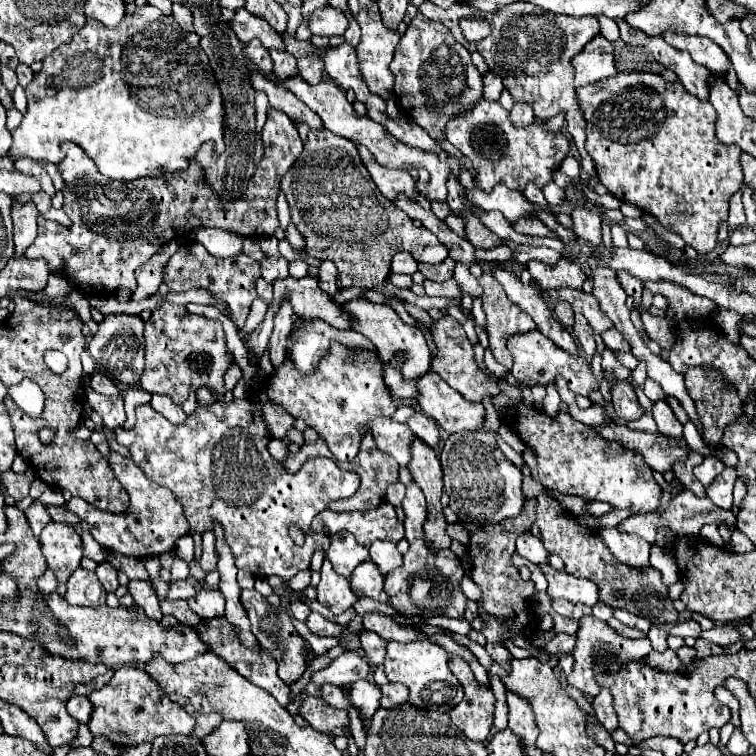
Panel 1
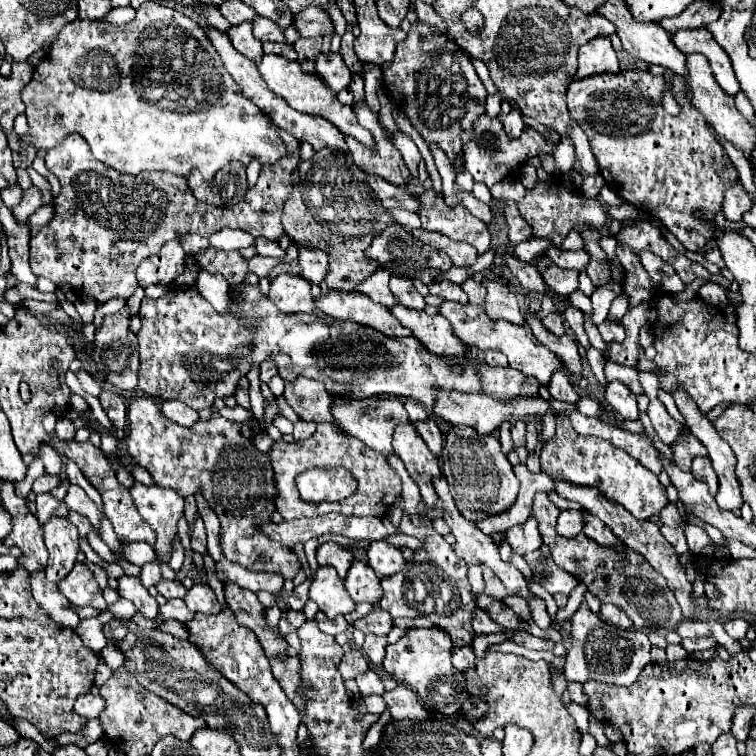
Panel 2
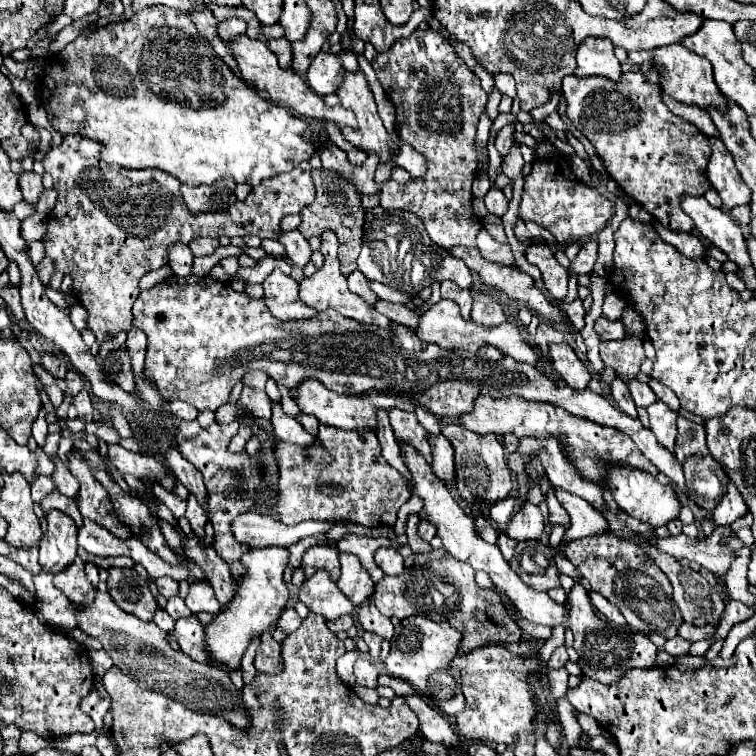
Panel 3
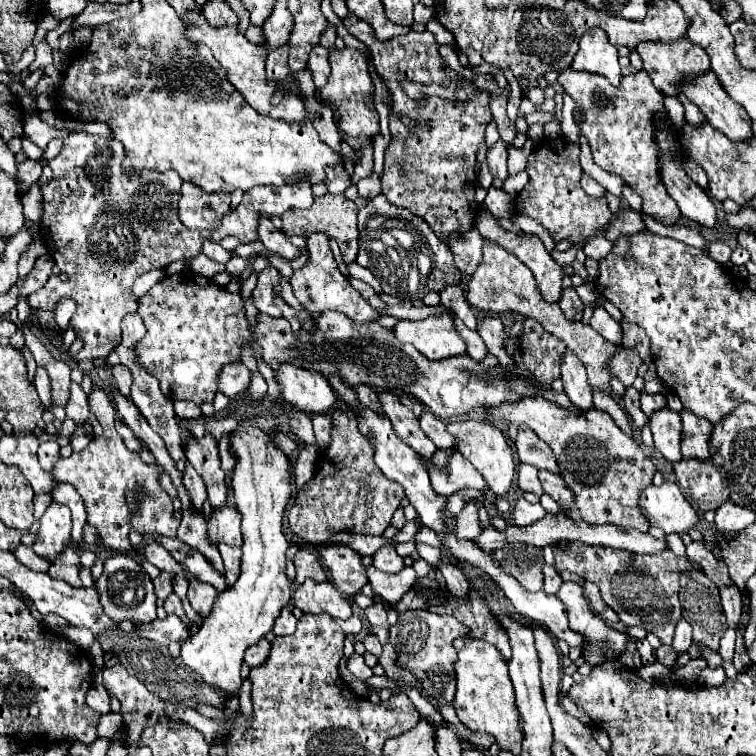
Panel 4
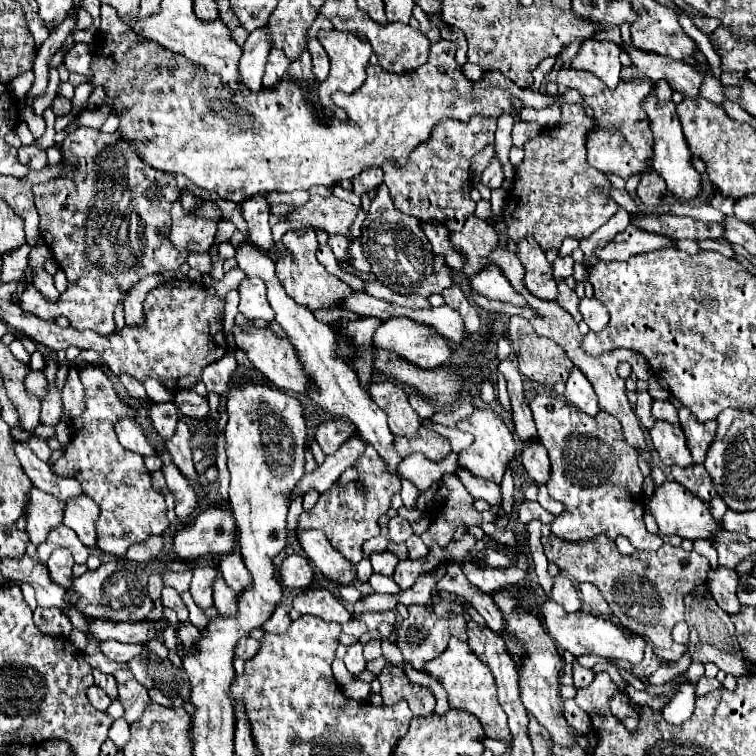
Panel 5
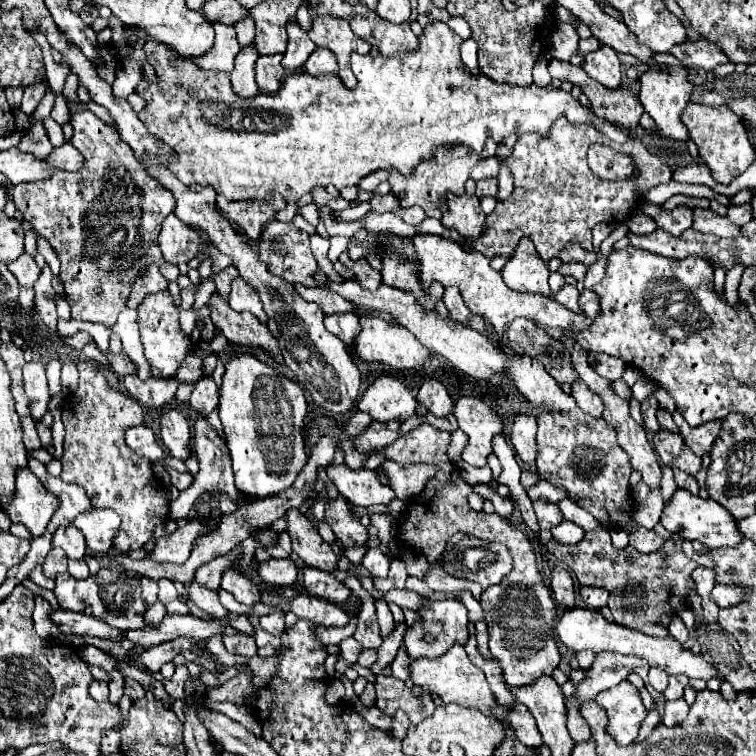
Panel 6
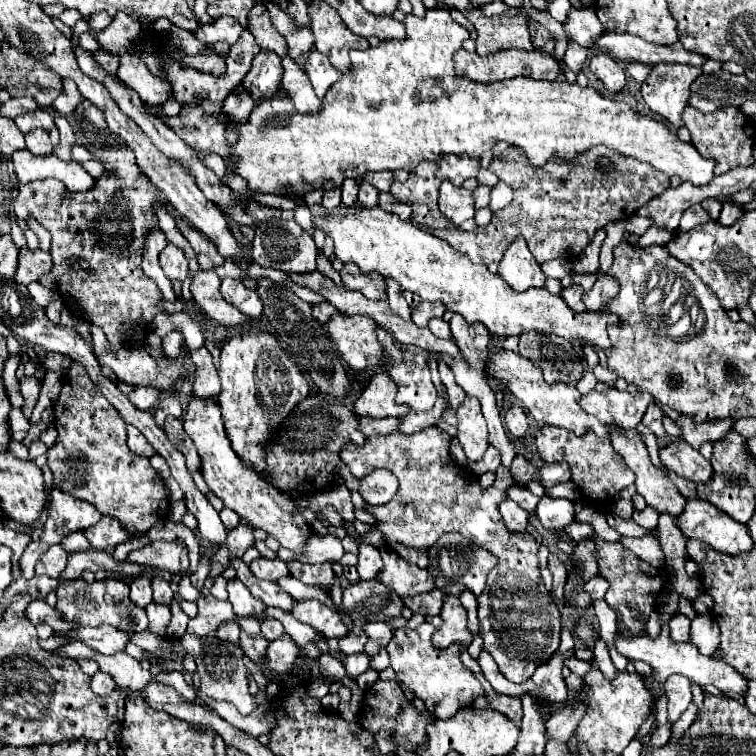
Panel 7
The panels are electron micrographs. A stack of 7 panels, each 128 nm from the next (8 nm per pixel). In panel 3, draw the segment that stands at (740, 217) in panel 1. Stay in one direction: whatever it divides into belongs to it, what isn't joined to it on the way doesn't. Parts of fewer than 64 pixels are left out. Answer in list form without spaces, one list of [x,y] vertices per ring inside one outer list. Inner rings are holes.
[[[708,136],[710,140],[710,156],[708,156],[708,166],[706,166],[706,174],[710,184],[716,188],[718,196],[722,198],[724,208],[732,208],[738,204],[748,204],[750,200],[750,192],[748,186],[744,184],[744,180],[740,178],[740,172],[734,166],[732,154],[724,148],[722,140],[716,136]]]

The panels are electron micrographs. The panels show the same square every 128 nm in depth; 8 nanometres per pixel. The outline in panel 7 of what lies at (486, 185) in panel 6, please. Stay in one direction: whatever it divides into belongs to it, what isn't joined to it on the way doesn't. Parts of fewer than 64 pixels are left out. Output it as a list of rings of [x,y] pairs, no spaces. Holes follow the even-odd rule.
[[[478,186],[474,192],[474,208],[486,208],[488,200],[490,200],[490,188],[488,186]]]

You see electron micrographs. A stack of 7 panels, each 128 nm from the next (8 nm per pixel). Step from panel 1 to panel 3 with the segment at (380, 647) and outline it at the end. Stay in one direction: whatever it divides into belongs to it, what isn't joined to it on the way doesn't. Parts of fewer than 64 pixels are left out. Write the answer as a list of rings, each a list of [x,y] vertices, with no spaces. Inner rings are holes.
[[[364,632],[364,642],[368,644],[370,648],[370,656],[372,658],[378,658],[380,656],[380,644],[382,644],[382,638],[378,634],[370,634],[370,632]]]

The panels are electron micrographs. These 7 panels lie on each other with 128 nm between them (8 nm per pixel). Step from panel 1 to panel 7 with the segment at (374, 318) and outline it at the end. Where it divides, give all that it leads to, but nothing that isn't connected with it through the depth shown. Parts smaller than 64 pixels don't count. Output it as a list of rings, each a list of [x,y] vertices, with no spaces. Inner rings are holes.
[[[270,218],[260,224],[256,224],[256,236],[252,242],[252,258],[264,268],[278,268],[282,272],[312,272],[316,266],[318,248],[312,240],[312,236],[302,230],[294,220],[284,218]]]

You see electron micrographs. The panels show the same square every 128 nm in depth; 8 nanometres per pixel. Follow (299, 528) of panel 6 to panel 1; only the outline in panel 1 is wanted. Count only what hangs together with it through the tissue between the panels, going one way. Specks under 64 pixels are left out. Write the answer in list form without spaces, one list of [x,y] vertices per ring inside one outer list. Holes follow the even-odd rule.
[[[370,560],[362,562],[350,576],[352,590],[358,598],[372,598],[378,602],[388,602],[388,594],[384,592],[384,576]]]

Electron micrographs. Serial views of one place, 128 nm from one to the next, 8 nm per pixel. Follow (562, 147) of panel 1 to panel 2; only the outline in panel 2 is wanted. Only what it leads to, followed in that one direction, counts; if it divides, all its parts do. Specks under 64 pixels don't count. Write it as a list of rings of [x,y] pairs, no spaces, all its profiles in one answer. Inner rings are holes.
[[[480,116],[480,120],[476,120],[476,128],[474,128],[474,136],[468,144],[464,144],[464,160],[466,160],[466,170],[474,176],[476,182],[484,182],[488,188],[492,188],[492,184],[514,176],[520,166],[524,164],[524,160],[528,156],[536,156],[538,152],[554,152],[554,146],[548,144],[534,128],[526,128],[522,132],[520,138],[510,140],[504,130],[502,130],[502,122],[498,118],[488,118],[488,116]]]

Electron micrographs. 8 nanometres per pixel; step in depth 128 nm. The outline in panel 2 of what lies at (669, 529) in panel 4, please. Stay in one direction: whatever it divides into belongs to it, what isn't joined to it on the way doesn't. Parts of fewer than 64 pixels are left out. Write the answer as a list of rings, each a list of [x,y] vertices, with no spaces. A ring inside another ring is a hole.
[[[558,416],[556,434],[550,442],[544,444],[540,464],[542,472],[550,474],[552,478],[562,476],[572,484],[596,486],[608,500],[622,504],[638,520],[650,520],[652,516],[658,516],[660,510],[670,502],[666,496],[666,488],[660,484],[656,474],[640,466],[640,462],[628,456],[624,450],[618,450],[612,444],[598,440],[596,436],[576,434],[566,416]]]

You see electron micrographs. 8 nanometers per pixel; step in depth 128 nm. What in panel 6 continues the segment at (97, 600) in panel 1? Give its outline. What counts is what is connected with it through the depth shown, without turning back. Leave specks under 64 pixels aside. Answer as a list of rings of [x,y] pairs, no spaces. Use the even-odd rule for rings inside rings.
[[[52,548],[52,550],[48,552],[44,564],[42,564],[44,576],[46,576],[46,578],[56,578],[56,574],[66,572],[66,562],[68,562],[68,558],[66,558],[64,550],[62,550],[62,548]]]

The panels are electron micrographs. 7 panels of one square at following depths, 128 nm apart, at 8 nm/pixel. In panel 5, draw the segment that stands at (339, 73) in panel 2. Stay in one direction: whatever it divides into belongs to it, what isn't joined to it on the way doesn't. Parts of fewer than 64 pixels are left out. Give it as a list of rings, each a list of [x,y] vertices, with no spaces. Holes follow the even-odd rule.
[[[307,34],[308,38],[308,50],[312,54],[312,74],[318,82],[324,82],[328,78],[328,72],[330,72],[330,60],[328,60],[328,54],[326,50],[322,48],[322,44]]]

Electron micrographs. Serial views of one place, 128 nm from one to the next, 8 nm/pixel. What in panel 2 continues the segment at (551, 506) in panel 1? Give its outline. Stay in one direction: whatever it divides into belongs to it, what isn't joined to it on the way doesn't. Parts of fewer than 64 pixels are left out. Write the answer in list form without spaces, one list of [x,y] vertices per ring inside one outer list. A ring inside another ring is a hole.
[[[546,494],[534,496],[532,514],[538,520],[538,528],[542,534],[544,544],[552,551],[552,558],[556,564],[570,572],[572,576],[578,576],[586,582],[588,590],[598,596],[602,602],[610,602],[624,610],[628,618],[634,622],[638,630],[676,630],[676,626],[682,622],[680,606],[668,588],[664,576],[660,576],[638,552],[632,552],[632,548],[614,548],[614,546],[602,546],[594,540],[588,540],[584,534],[574,537],[558,536],[556,523],[558,508],[548,500]]]

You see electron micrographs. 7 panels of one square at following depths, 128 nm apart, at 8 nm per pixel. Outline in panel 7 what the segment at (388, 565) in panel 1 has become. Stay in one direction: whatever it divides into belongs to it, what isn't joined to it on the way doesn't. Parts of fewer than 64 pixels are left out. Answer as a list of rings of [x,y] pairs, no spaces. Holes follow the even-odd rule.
[[[360,544],[360,552],[358,552],[358,574],[362,580],[372,580],[376,576],[376,572],[380,572],[382,568],[382,558],[378,548],[370,546],[370,544]]]

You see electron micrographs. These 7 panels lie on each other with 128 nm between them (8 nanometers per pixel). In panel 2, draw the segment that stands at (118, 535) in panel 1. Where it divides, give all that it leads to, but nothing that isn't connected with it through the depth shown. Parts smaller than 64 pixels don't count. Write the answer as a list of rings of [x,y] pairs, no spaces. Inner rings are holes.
[[[134,482],[130,494],[140,516],[156,532],[156,554],[160,560],[168,562],[170,540],[178,534],[178,518],[184,512],[184,498],[170,488],[146,486],[139,482]],[[70,486],[68,494],[64,498],[64,502],[70,506],[72,512],[80,512],[84,516],[88,516],[92,520],[92,526],[98,532],[98,520],[100,520],[100,512],[96,508],[96,504],[86,496],[86,492],[80,486]]]

